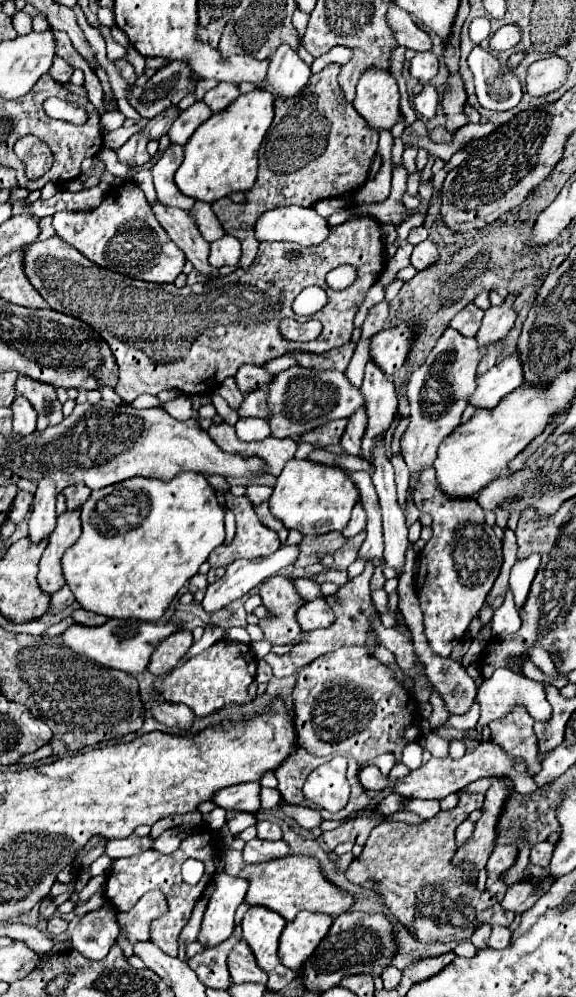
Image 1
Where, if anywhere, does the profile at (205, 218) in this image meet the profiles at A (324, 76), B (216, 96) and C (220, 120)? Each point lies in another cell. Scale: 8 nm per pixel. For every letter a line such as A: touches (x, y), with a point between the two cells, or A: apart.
A: touches (218, 218)
B: apart
C: touches (203, 201)

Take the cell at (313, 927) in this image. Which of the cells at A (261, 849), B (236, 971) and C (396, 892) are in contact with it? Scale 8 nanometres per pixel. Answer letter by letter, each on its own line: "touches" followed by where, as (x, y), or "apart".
A: apart
B: apart
C: apart

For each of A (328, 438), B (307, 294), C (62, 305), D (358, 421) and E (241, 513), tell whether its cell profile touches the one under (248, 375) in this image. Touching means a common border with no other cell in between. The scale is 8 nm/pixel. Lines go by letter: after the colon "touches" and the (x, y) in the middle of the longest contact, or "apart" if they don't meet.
A: apart
B: apart
C: touches (245, 363)
D: apart
E: apart

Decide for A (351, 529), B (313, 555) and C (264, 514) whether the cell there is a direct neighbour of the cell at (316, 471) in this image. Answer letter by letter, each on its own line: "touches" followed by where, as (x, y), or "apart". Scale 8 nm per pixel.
A: touches (351, 515)
B: touches (323, 533)
C: touches (274, 515)

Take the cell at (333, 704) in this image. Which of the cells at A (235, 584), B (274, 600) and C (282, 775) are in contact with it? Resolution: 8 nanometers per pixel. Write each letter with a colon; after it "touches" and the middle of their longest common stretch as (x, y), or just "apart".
A: apart
B: apart
C: touches (308, 751)

